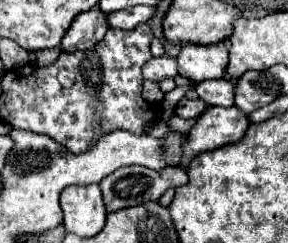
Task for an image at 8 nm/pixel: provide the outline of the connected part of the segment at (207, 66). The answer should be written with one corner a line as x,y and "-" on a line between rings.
223,42
213,46
185,44
177,56
179,74
189,78
191,82
221,78
227,68
227,60
227,46

